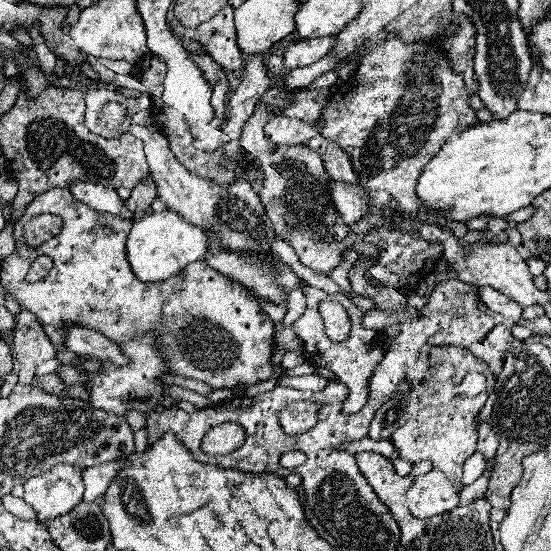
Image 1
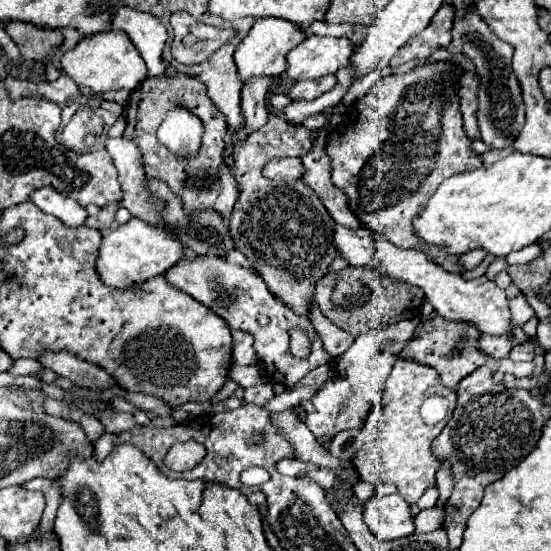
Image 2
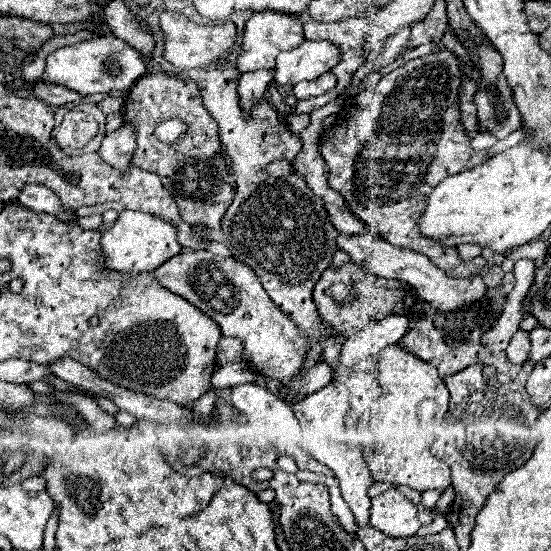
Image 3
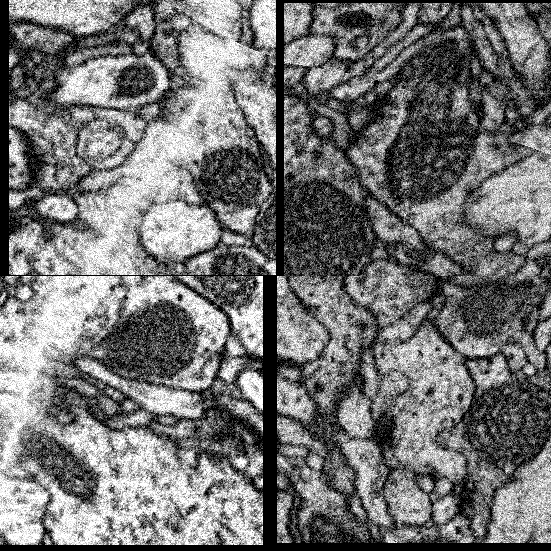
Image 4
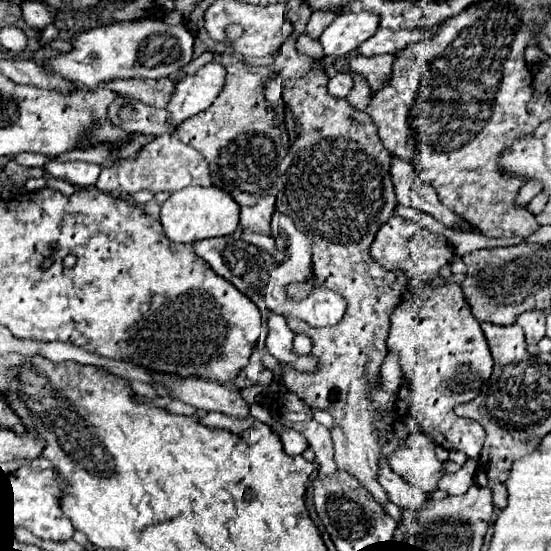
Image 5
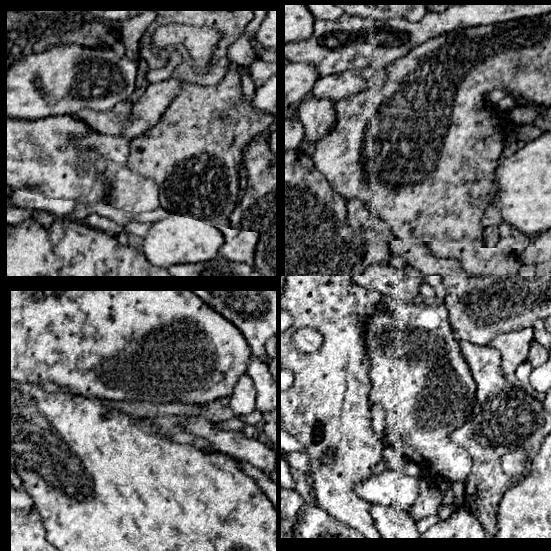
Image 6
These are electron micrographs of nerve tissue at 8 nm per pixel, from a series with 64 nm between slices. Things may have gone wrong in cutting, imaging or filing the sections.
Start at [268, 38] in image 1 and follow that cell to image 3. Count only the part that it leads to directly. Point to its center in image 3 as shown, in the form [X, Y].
[267, 34]

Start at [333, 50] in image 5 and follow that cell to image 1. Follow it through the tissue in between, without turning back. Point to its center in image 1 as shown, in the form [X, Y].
[326, 14]

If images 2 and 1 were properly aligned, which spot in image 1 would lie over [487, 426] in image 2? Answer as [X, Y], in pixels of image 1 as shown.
[525, 398]

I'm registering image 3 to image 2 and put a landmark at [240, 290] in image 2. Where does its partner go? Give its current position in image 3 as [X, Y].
[233, 290]

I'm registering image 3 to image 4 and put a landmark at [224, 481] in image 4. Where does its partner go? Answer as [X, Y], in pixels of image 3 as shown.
[226, 489]

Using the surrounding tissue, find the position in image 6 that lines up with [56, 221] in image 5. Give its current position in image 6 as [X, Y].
[36, 253]

